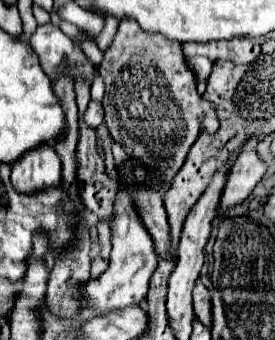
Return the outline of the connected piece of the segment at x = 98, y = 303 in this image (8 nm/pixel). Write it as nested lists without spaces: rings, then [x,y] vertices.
[[[119,178],[117,182],[119,182],[119,194],[115,200],[115,220],[111,222],[111,230],[113,230],[111,264],[99,278],[89,278],[87,282],[79,286],[79,302],[83,302],[85,308],[95,308],[101,314],[105,312],[109,314],[109,312],[139,304],[145,298],[147,288],[149,288],[149,278],[153,270],[157,268],[157,252],[155,252],[153,240],[147,234],[145,226],[141,224],[131,204],[131,198],[123,188],[123,182]]]

